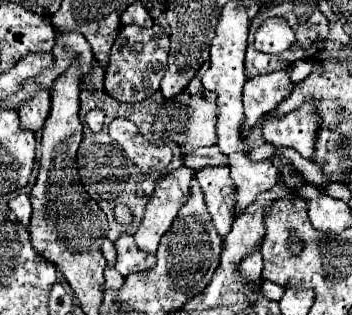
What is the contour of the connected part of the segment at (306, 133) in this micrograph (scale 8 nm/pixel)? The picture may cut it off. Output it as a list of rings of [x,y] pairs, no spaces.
[[[307,102],[303,104],[299,110],[283,116],[283,118],[273,118],[269,120],[269,116],[263,118],[263,138],[265,142],[271,142],[275,146],[287,146],[287,148],[293,148],[297,150],[303,158],[313,158],[315,154],[315,134],[317,134],[317,128],[319,128],[319,116],[313,108],[313,102]]]

